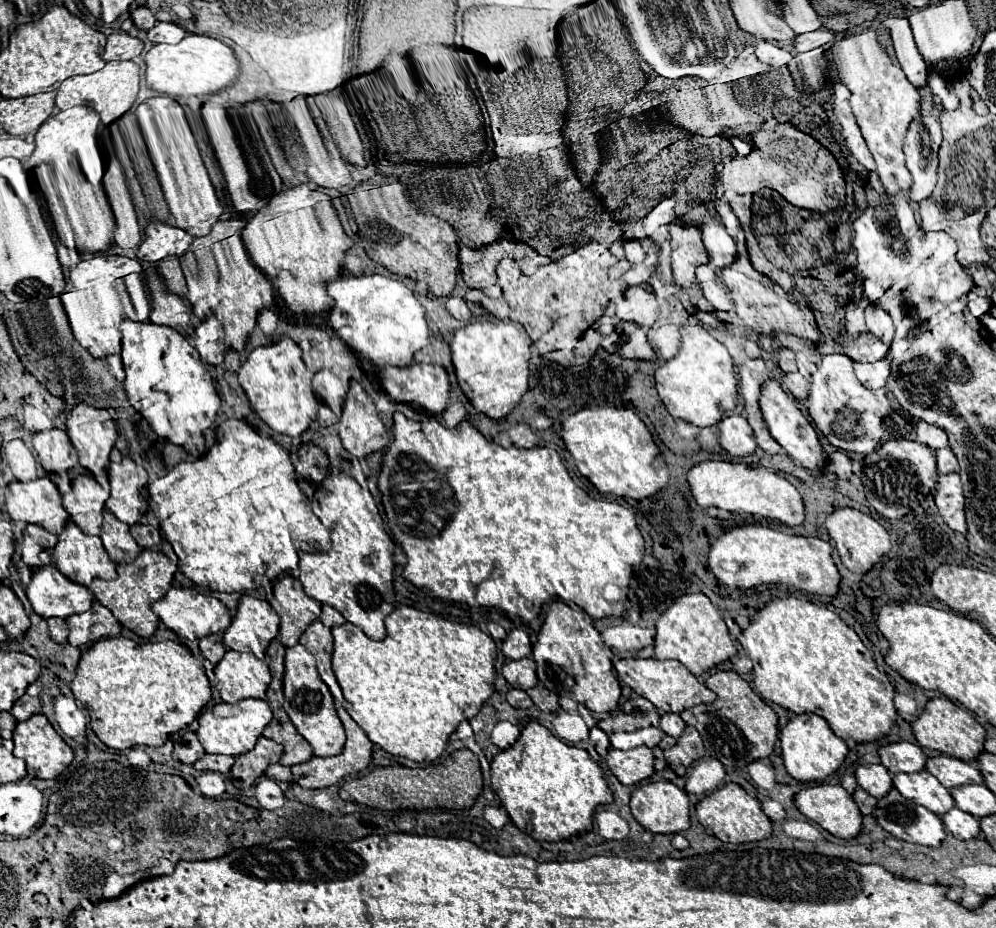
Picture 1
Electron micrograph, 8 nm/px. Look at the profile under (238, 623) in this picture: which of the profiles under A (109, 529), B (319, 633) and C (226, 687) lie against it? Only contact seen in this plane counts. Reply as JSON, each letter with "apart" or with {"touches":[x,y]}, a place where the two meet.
{"A":"apart","B":"apart","C":{"touches":[247,651]}}

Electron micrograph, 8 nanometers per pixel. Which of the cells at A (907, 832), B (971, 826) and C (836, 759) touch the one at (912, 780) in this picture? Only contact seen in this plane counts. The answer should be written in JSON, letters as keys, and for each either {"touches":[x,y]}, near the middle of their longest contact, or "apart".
{"A":{"touches":[915,802]},"B":{"touches":[947,811]},"C":"apart"}

